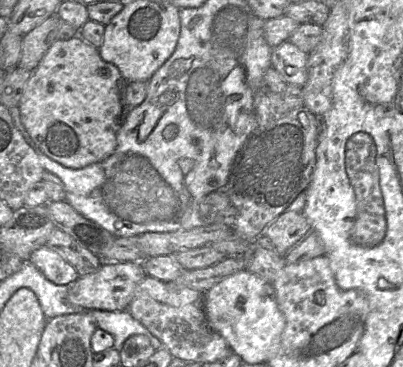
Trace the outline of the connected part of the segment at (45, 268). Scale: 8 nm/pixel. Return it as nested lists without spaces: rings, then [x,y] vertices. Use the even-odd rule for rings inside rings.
[[[46,245],[32,252],[28,261],[56,285],[71,285],[79,278],[75,267]]]

